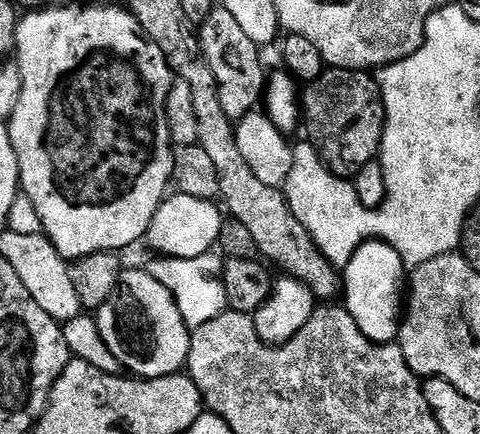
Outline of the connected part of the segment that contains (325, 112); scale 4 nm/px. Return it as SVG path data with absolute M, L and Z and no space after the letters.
M326 69L303 90L303 130L309 133L308 145L315 148L322 164L336 178L352 179L368 162L374 161L381 152L381 138L385 135L385 105L376 77L359 70Z

